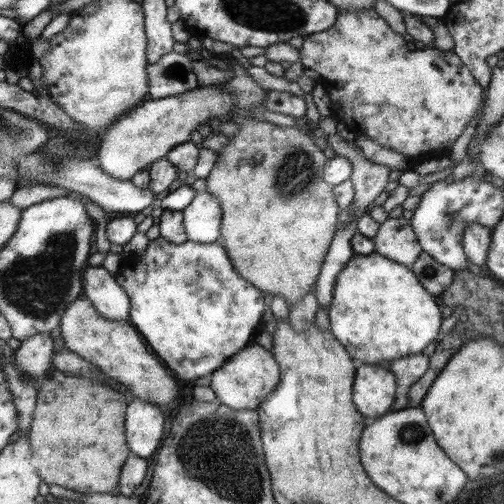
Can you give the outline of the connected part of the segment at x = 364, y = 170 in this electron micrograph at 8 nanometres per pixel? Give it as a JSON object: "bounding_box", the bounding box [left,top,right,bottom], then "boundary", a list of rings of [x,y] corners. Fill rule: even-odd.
{"bounding_box":[340,149,390,227],"boundary":[[[358,149],[358,166],[353,166],[349,178],[352,181],[355,195],[353,202],[340,211],[340,224],[343,227],[350,219],[360,218],[366,212],[366,207],[372,204],[379,194],[382,194],[388,184],[390,170],[388,166],[375,164],[366,158]]]}

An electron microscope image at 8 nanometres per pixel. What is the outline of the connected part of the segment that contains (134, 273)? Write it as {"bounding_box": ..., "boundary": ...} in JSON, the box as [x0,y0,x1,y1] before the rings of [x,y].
{"bounding_box":[116,238,266,380],"boundary":[[[156,238],[148,243],[140,256],[134,255],[125,260],[116,280],[131,297],[130,323],[147,337],[148,344],[160,352],[164,364],[172,368],[181,380],[212,375],[216,368],[242,351],[252,340],[252,334],[266,310],[260,289],[236,272],[227,249],[218,243],[187,241],[174,244],[164,238]]]}

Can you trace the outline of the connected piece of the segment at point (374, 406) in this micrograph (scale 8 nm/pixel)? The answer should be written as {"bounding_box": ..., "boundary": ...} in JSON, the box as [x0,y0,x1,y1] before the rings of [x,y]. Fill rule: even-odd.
{"bounding_box":[354,363,396,420],"boundary":[[[363,363],[356,371],[354,399],[359,411],[372,420],[388,413],[396,396],[396,376],[380,365]]]}

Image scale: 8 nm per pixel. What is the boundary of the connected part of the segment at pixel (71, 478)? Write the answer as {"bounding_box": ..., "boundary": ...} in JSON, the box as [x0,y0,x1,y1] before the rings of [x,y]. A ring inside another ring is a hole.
{"bounding_box":[26,369,132,494],"boundary":[[[52,369],[48,374],[48,379],[40,385],[39,392],[37,394],[38,402],[35,404],[35,414],[31,422],[31,427],[26,434],[32,450],[35,452],[33,456],[34,462],[40,471],[40,476],[43,477],[46,484],[58,484],[58,486],[63,486],[64,488],[70,488],[70,490],[75,490],[76,492],[81,492],[82,494],[106,494],[112,493],[116,490],[119,485],[119,479],[122,475],[123,464],[126,462],[128,455],[132,454],[130,446],[126,446],[126,432],[124,432],[124,418],[126,418],[127,404],[130,402],[130,397],[125,393],[120,393],[116,389],[103,384],[103,382],[92,381],[83,377],[73,376],[62,372],[58,369]]]}

